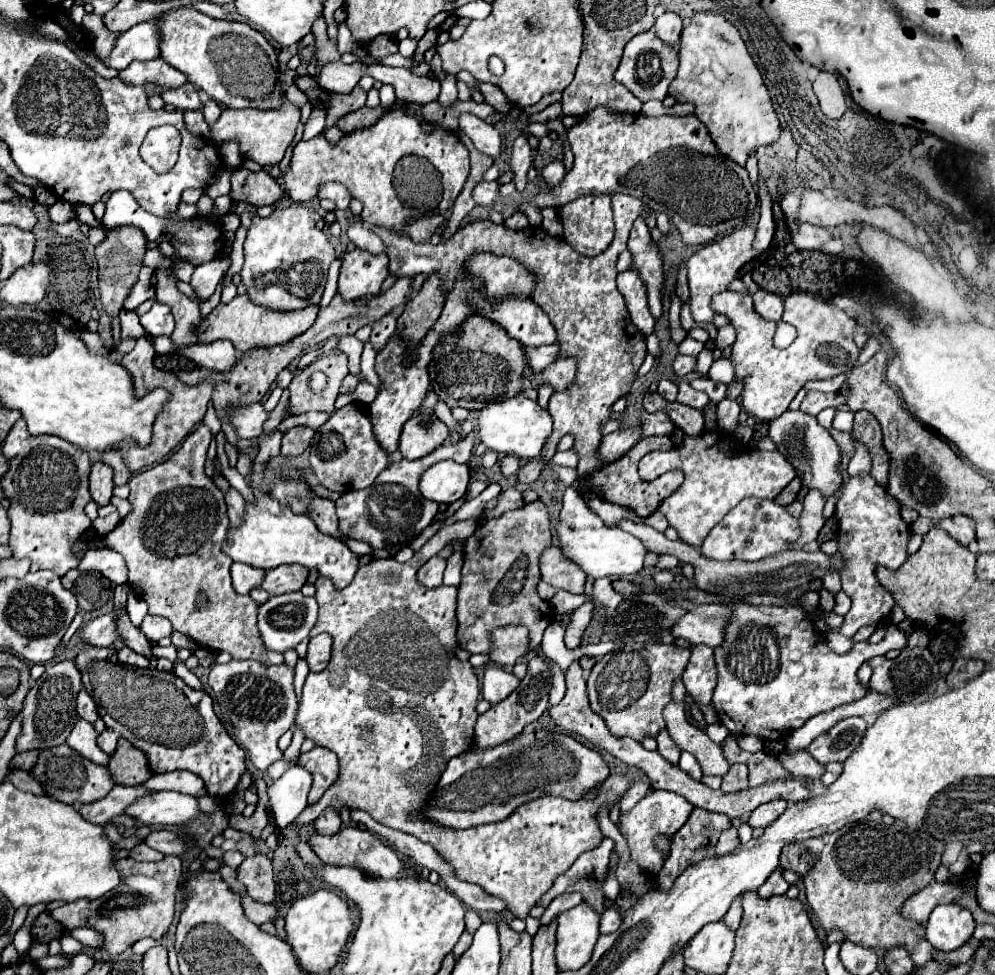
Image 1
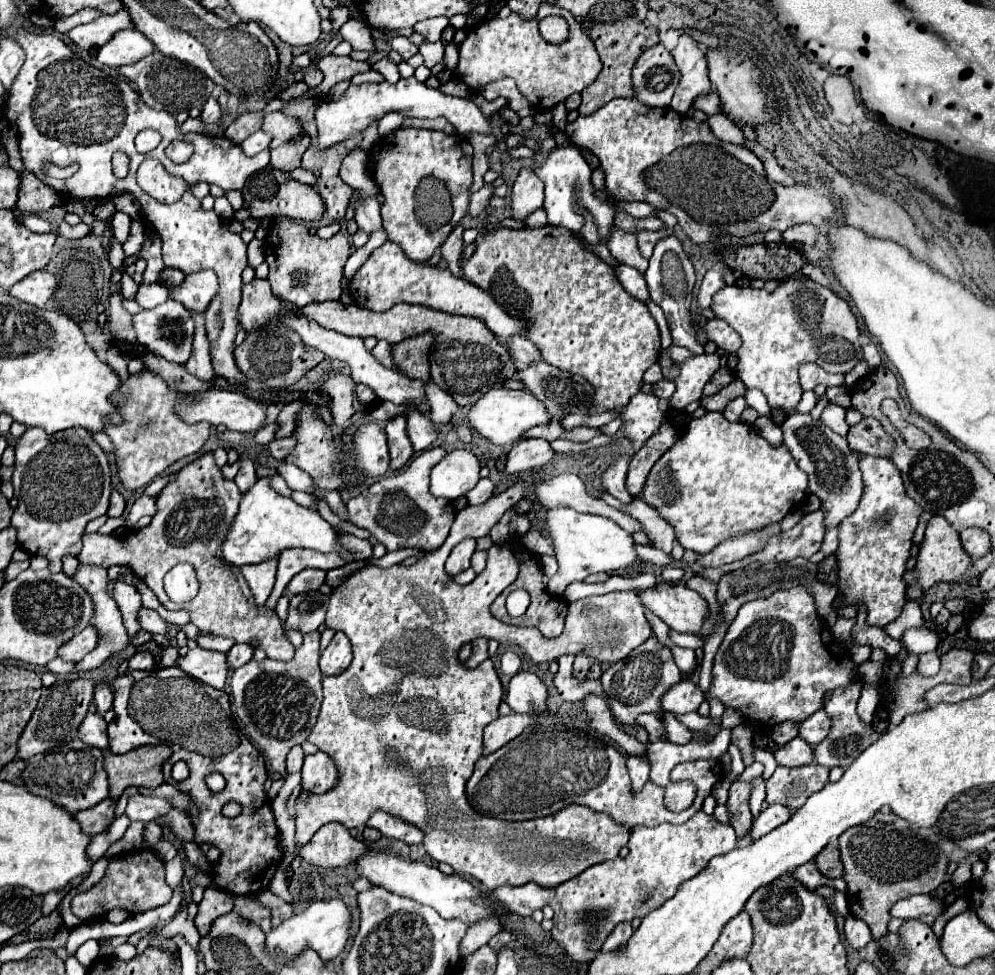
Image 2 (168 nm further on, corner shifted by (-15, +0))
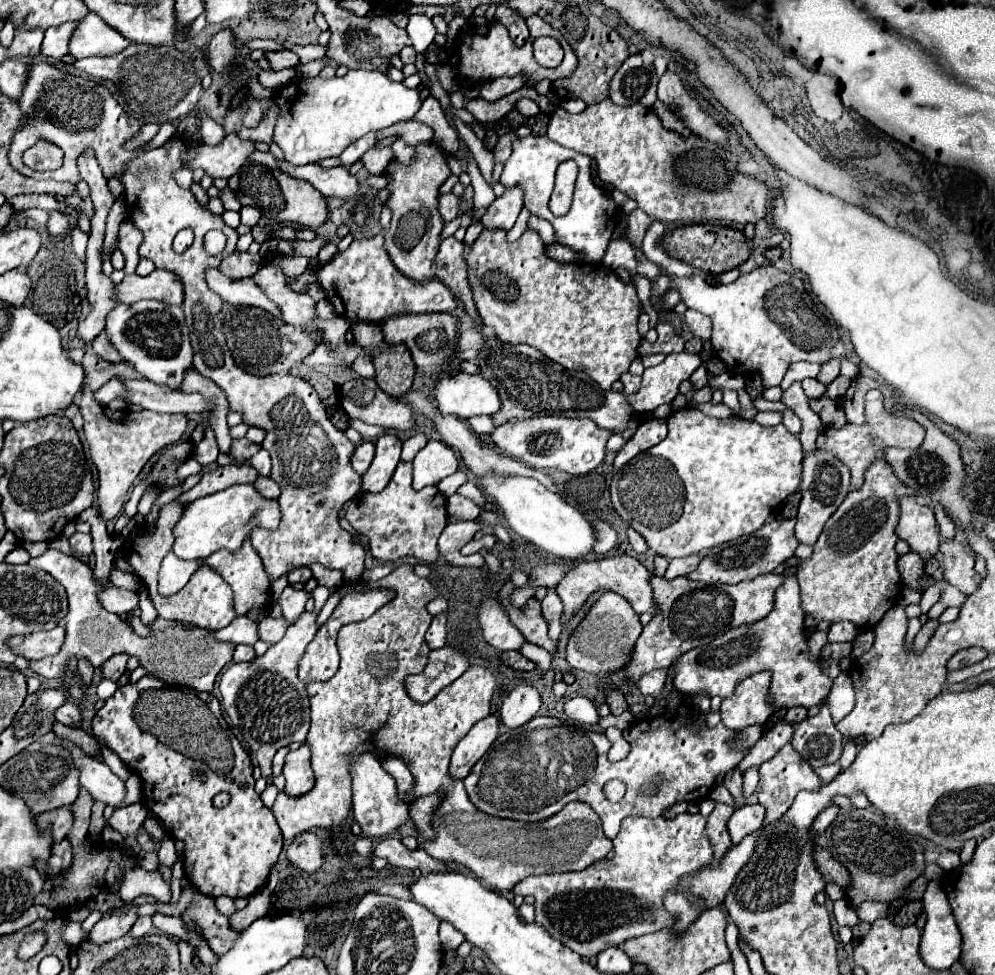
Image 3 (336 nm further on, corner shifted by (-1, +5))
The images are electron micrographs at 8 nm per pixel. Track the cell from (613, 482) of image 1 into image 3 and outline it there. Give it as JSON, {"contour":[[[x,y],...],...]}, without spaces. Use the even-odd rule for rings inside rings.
{"contour":[[[647,419],[639,425],[635,435],[623,445],[623,449],[615,457],[615,469],[625,467],[635,455],[643,453],[645,449],[657,445],[667,435],[667,423],[663,419]]]}

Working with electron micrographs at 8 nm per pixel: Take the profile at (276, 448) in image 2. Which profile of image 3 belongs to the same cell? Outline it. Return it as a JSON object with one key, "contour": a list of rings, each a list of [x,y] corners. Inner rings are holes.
{"contour":[[[237,439],[237,441],[233,441],[233,453],[231,453],[231,457],[235,459],[235,461],[239,461],[239,463],[243,463],[243,461],[249,461],[257,451],[261,449],[261,445],[257,445],[257,443],[251,443],[249,439]]]}

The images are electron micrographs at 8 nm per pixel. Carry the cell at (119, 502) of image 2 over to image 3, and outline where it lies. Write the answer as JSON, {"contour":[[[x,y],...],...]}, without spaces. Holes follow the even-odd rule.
{"contour":[[[97,507],[85,509],[77,521],[87,521],[91,525],[91,537],[93,537],[93,555],[95,555],[95,569],[93,575],[103,585],[109,583],[111,571],[113,571],[113,555],[121,547],[123,539],[111,539],[107,535],[105,519],[101,517],[101,511]]]}

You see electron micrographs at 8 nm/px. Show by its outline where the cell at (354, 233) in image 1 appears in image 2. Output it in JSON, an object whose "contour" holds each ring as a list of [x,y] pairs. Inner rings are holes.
{"contour":[[[361,196],[355,202],[355,220],[359,224],[361,230],[365,230],[367,234],[381,230],[381,214],[379,214],[379,202],[377,198],[369,198],[369,196]]]}

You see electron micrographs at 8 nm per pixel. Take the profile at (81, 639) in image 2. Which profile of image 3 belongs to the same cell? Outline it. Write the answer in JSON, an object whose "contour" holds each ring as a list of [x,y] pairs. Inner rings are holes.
{"contour":[[[59,625],[45,633],[31,633],[29,637],[13,637],[9,647],[27,659],[45,659],[57,655],[65,643],[65,627]]]}

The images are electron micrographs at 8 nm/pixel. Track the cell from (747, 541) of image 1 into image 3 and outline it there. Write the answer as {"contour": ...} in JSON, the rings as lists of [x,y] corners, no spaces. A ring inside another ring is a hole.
{"contour":[[[689,555],[689,557],[681,557],[681,559],[671,559],[671,563],[669,563],[667,571],[665,571],[665,577],[675,579],[675,577],[681,577],[681,575],[687,575],[693,569],[697,569],[701,559],[703,559],[701,555]]]}

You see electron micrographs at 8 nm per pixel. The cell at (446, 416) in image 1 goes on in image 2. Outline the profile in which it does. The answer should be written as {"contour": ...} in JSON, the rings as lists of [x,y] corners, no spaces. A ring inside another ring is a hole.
{"contour":[[[426,382],[425,386],[427,386],[427,396],[429,396],[429,402],[433,404],[433,414],[431,414],[431,422],[435,424],[435,426],[443,426],[443,424],[447,424],[451,418],[453,418],[453,414],[457,412],[457,404],[455,404],[455,400],[449,396],[449,394],[445,394],[443,390],[439,390],[437,385],[433,382]]]}

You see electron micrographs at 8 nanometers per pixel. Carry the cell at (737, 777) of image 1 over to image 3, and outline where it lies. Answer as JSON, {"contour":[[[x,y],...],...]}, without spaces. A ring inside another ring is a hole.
{"contour":[[[715,803],[713,813],[707,817],[707,833],[709,833],[709,841],[713,845],[713,855],[721,857],[721,853],[725,853],[725,849],[729,849],[731,845],[731,837],[727,831],[727,821],[733,815],[733,807],[727,803]]]}

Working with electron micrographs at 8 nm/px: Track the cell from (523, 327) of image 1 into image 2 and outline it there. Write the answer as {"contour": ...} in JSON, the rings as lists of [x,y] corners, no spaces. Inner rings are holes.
{"contour":[[[385,242],[381,248],[373,250],[367,262],[355,272],[349,280],[349,294],[355,304],[365,306],[373,312],[385,312],[391,306],[405,302],[405,304],[419,304],[433,310],[441,310],[447,314],[461,314],[461,316],[475,316],[485,322],[485,326],[503,342],[513,334],[523,334],[525,324],[519,318],[509,316],[489,292],[477,288],[475,284],[455,278],[447,268],[441,270],[437,266],[415,264],[411,262],[403,250],[395,242]]]}

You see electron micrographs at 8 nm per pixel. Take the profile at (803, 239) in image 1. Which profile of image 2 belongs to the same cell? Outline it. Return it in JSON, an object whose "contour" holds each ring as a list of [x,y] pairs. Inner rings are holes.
{"contour":[[[799,224],[799,226],[791,226],[785,230],[783,234],[783,240],[787,244],[805,244],[805,246],[813,246],[815,244],[815,238],[817,238],[817,228],[813,224]]]}

